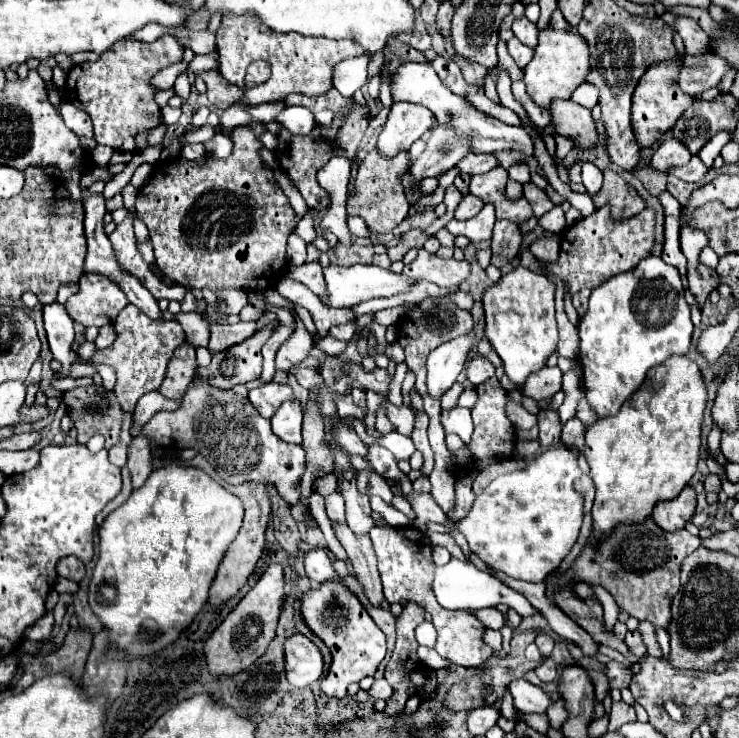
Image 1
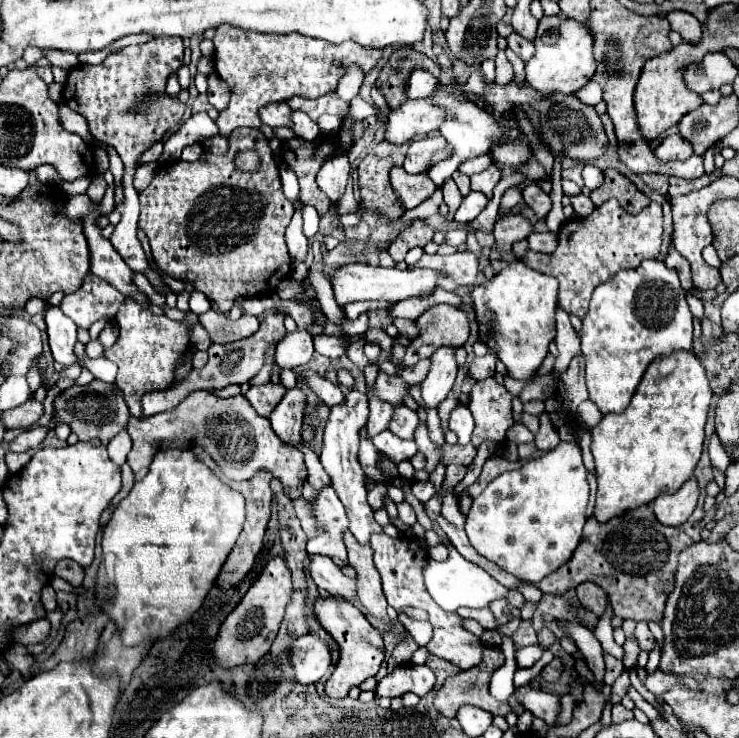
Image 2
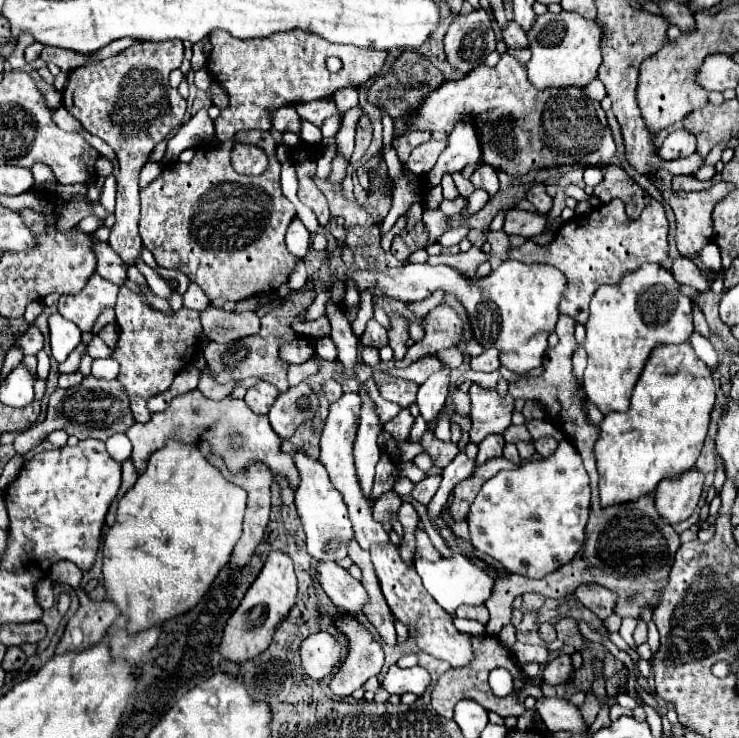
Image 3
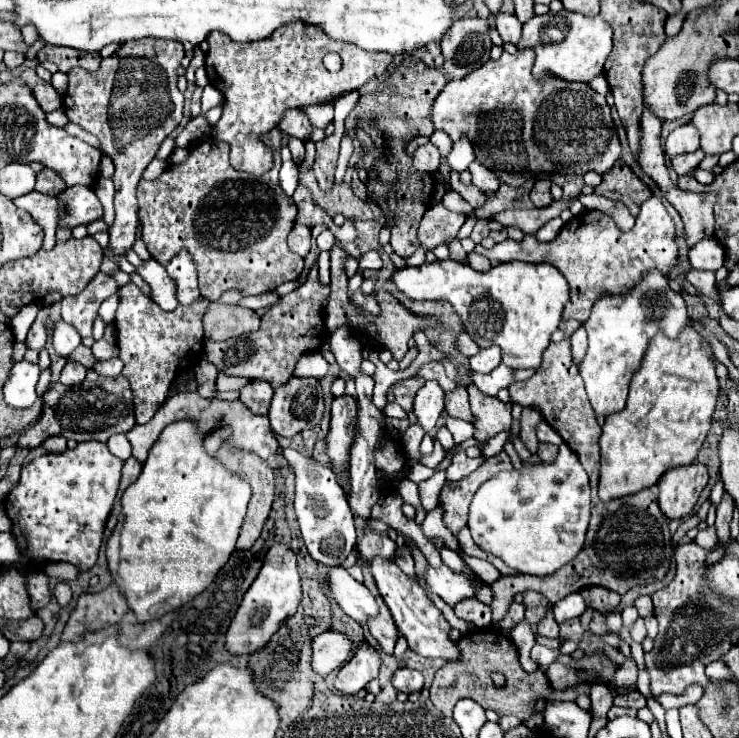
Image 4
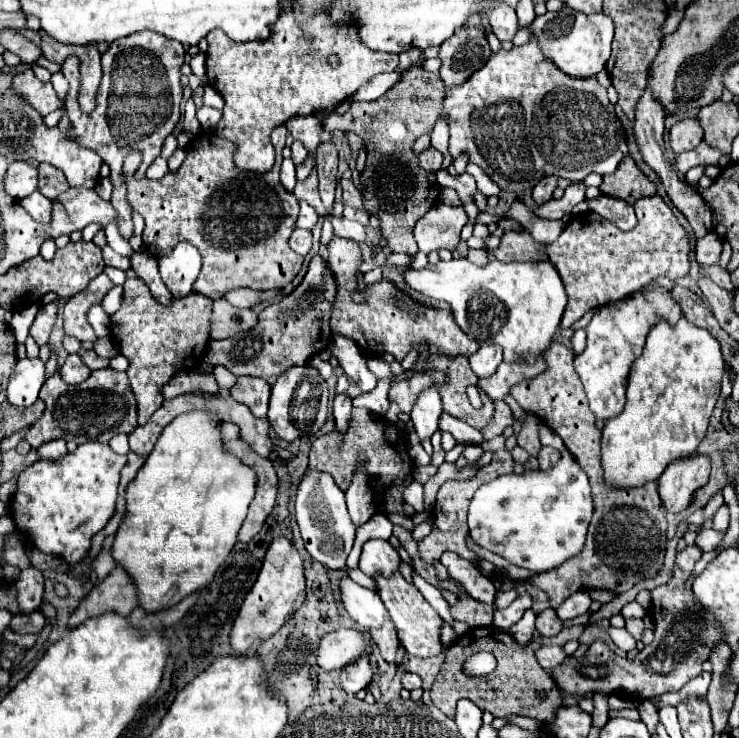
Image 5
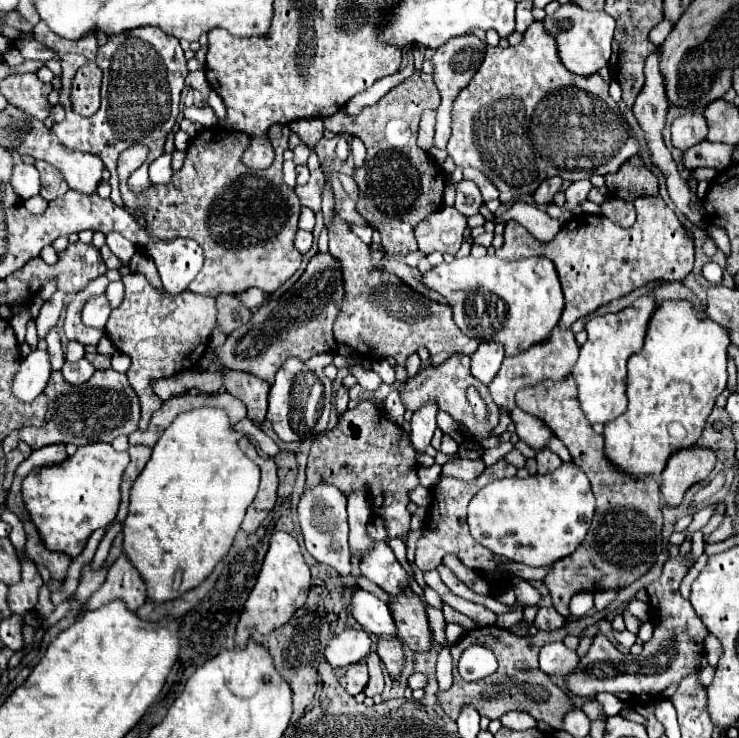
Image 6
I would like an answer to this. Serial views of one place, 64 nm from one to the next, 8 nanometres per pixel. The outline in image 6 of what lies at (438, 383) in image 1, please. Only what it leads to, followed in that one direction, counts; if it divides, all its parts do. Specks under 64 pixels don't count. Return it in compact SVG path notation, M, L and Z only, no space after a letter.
M428 400L424 406L420 406L410 420L412 426L412 444L416 450L424 452L426 446L430 444L430 438L434 436L436 430L436 414L438 414L438 404L436 400Z

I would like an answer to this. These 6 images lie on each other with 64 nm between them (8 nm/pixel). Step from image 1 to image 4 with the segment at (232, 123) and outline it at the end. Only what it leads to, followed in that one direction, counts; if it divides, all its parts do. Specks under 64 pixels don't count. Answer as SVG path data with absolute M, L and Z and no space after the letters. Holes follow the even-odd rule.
M302 22L280 26L270 38L248 42L248 44L236 44L234 40L228 40L228 36L224 36L224 32L220 32L220 30L214 30L206 40L210 44L210 50L206 54L208 80L216 90L224 92L224 98L226 98L222 118L214 124L216 140L228 142L230 144L230 164L236 170L248 172L252 176L262 176L264 172L268 172L272 168L272 152L258 140L258 136L276 128L276 124L284 116L284 110L304 108L308 104L332 102L344 92L360 90L370 78L384 74L392 62L392 54L366 52L354 44L336 42L336 40L328 38L322 30L302 24ZM328 52L336 52L342 58L342 70L336 74L328 72L322 64L322 58Z

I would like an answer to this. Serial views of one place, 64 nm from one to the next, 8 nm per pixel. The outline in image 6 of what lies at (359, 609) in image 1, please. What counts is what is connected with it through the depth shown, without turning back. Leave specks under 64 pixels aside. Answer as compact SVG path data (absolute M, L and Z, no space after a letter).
M358 662L358 664L348 666L348 670L344 674L344 682L346 682L344 688L346 688L348 694L352 694L352 696L360 694L368 684L368 668L366 668L366 664Z

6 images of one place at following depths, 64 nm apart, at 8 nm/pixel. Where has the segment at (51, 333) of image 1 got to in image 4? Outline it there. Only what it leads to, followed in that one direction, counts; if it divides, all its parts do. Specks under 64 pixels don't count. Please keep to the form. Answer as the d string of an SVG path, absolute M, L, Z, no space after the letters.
M56 320L54 322L54 336L52 336L52 344L58 356L66 358L78 344L80 344L80 334L76 332L76 328L72 328L68 322L64 320Z

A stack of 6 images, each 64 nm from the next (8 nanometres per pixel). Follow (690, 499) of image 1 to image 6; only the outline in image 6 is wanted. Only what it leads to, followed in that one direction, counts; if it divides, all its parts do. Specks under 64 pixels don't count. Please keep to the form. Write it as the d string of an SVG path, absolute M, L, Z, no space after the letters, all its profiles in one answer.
M692 446L672 454L662 472L662 496L668 506L680 506L686 490L710 476L714 470L716 454L708 448Z

